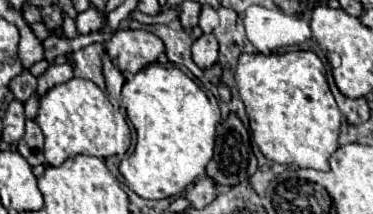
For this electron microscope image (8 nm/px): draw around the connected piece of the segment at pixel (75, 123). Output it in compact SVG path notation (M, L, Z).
M72 78L50 88L40 100L36 122L44 132L44 156L50 166L60 166L66 158L78 154L96 158L122 156L130 146L130 128L125 112L116 110L105 91L84 78Z

